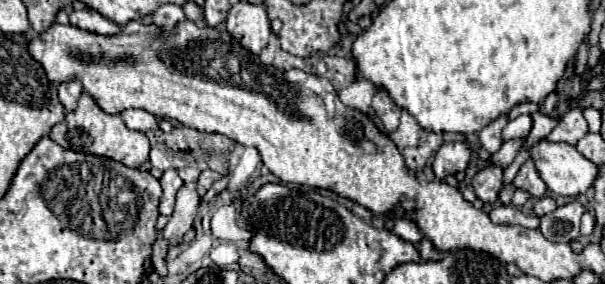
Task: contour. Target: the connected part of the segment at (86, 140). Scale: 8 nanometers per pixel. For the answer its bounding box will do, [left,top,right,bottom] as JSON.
[50,94,150,168]

